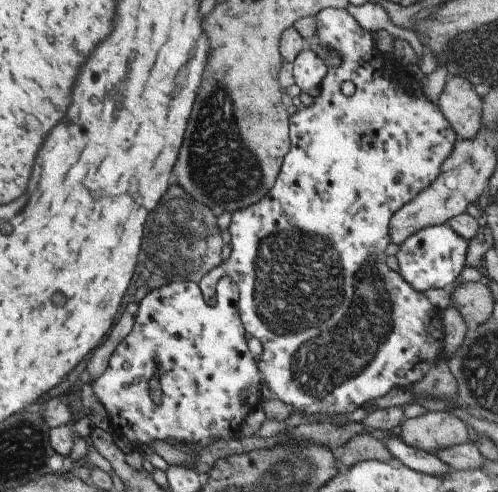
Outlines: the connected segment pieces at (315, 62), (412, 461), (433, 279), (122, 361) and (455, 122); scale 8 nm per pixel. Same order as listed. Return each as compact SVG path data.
M307 45L293 62L295 84L304 92L319 88L327 69L322 59Z
M390 436L384 441L394 459L398 459L400 463L411 468L412 471L432 476L444 476L452 470L446 462L442 462L435 454L412 448L406 442L402 442L399 436Z
M447 223L419 230L408 240L400 243L400 248L395 254L400 266L399 273L414 290L421 293L426 292L429 288L447 290L464 270L468 242L467 239L454 232Z
M221 277L215 285L216 306L204 301L193 281L168 282L150 290L139 303L130 334L114 349L104 374L91 381L94 396L106 410L112 433L126 438L137 451L140 446L153 448L154 442L199 442L211 437L235 438L241 424L260 404L261 374L257 361L248 350L245 328L240 318L238 286Z
M458 74L446 77L438 106L454 132L466 140L472 140L482 128L482 99L479 89Z

